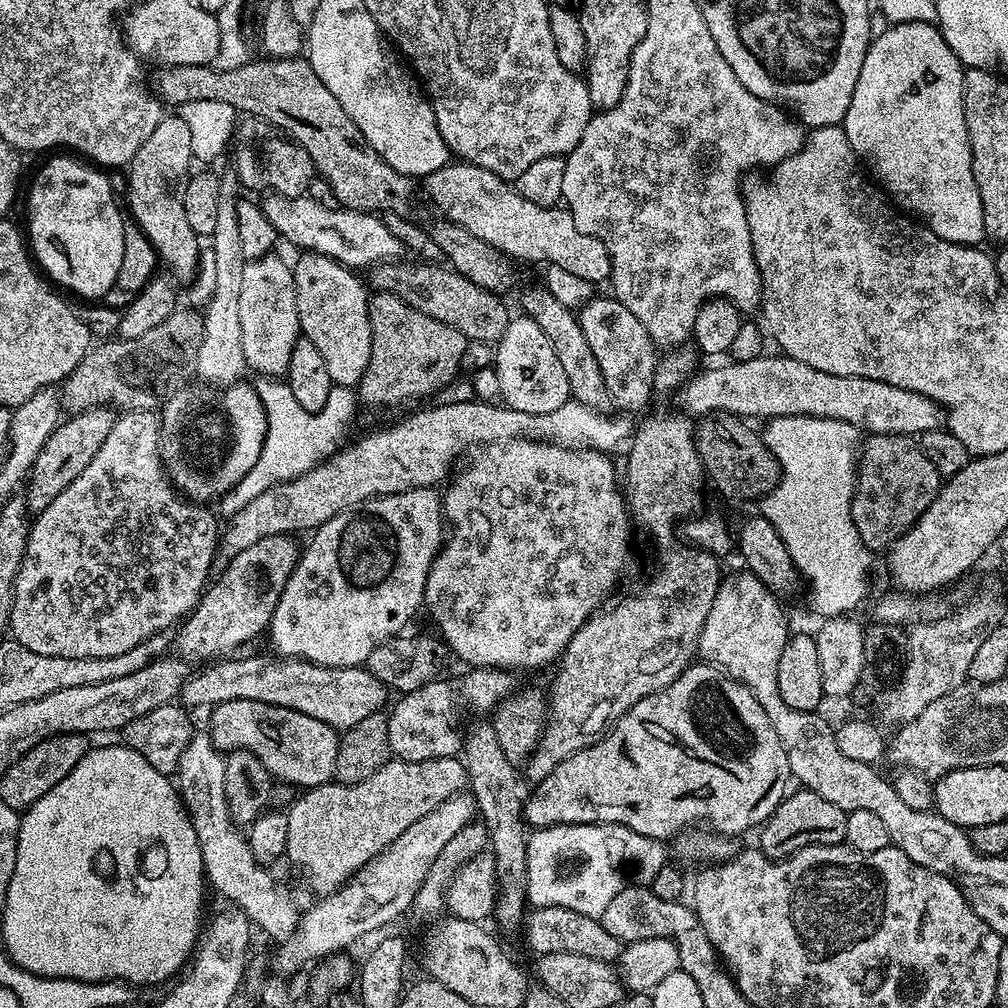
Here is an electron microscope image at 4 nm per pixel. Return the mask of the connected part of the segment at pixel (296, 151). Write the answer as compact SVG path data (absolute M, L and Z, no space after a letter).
M255 118L237 127L230 156L236 159L234 171L245 189L268 188L264 190L278 196L303 196L317 175L310 154L306 154L300 144L289 140L279 128Z

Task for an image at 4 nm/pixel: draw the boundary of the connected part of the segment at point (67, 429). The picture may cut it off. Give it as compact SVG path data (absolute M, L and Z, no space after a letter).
M111 407L91 408L85 412L77 412L61 419L58 427L52 431L50 438L46 438L46 446L42 446L42 454L34 462L31 473L26 481L26 503L29 513L35 514L46 510L86 466L90 466L94 454L98 454L98 449L102 447L102 442L110 435L110 430L114 430L114 422L117 413Z

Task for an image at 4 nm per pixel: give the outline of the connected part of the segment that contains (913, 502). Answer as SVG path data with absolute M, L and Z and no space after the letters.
M869 435L858 452L856 491L852 498L852 517L858 530L858 538L862 538L862 542L870 550L891 548L892 543L908 531L912 523L926 511L930 502L934 502L934 498L940 492L941 483L940 472L934 470L930 458L922 454L919 443L913 437Z

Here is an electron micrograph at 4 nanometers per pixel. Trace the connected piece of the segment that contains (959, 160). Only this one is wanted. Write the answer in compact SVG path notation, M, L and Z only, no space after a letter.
M906 22L905 24L893 24L885 29L881 36L879 33L873 39L866 50L866 58L862 62L862 70L859 72L858 82L854 86L854 98L850 98L850 110L846 110L846 118L842 125L846 138L857 157L867 165L870 172L870 167L872 167L871 175L874 177L875 183L887 193L893 205L899 206L905 213L919 218L925 228L938 234L938 238L946 238L946 242L979 245L985 239L984 219L982 218L982 198L978 194L978 186L974 182L972 151L964 117L965 65L961 64L960 59L954 54L954 50L950 50L946 38L940 33L940 29L935 23Z

